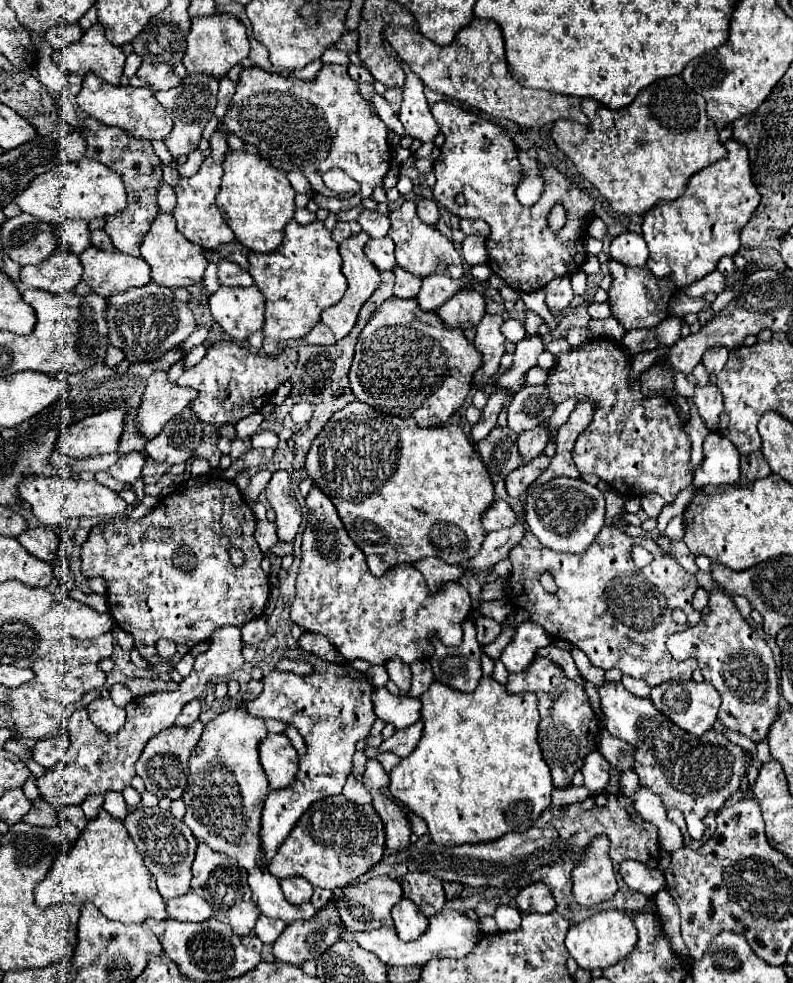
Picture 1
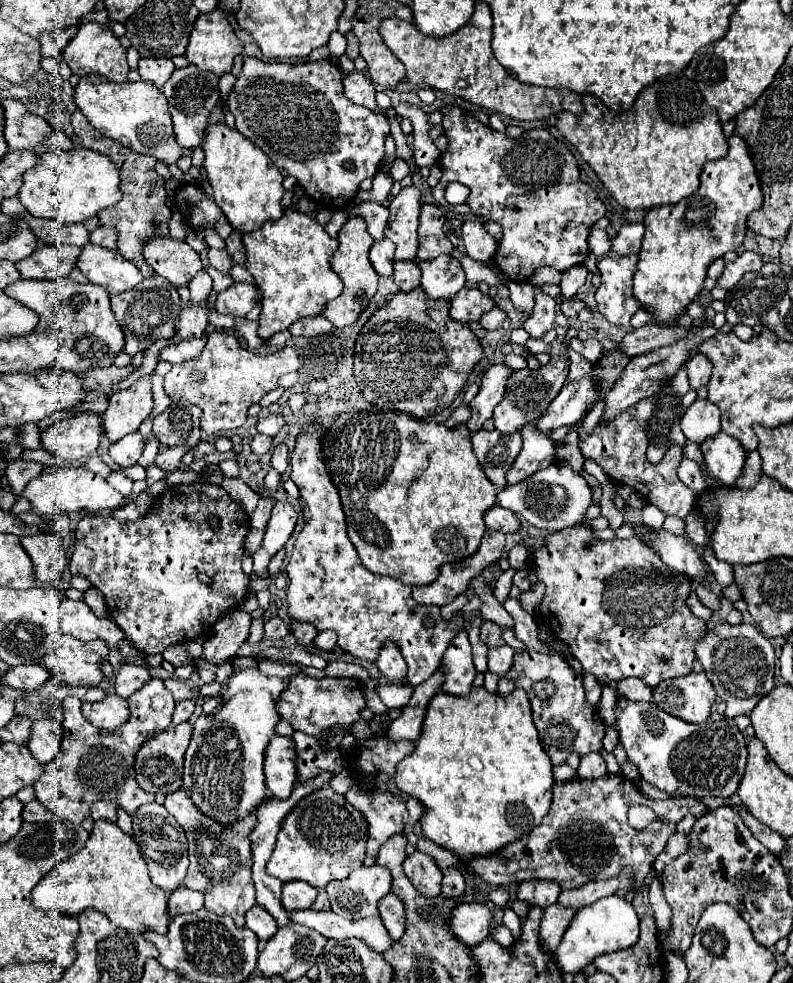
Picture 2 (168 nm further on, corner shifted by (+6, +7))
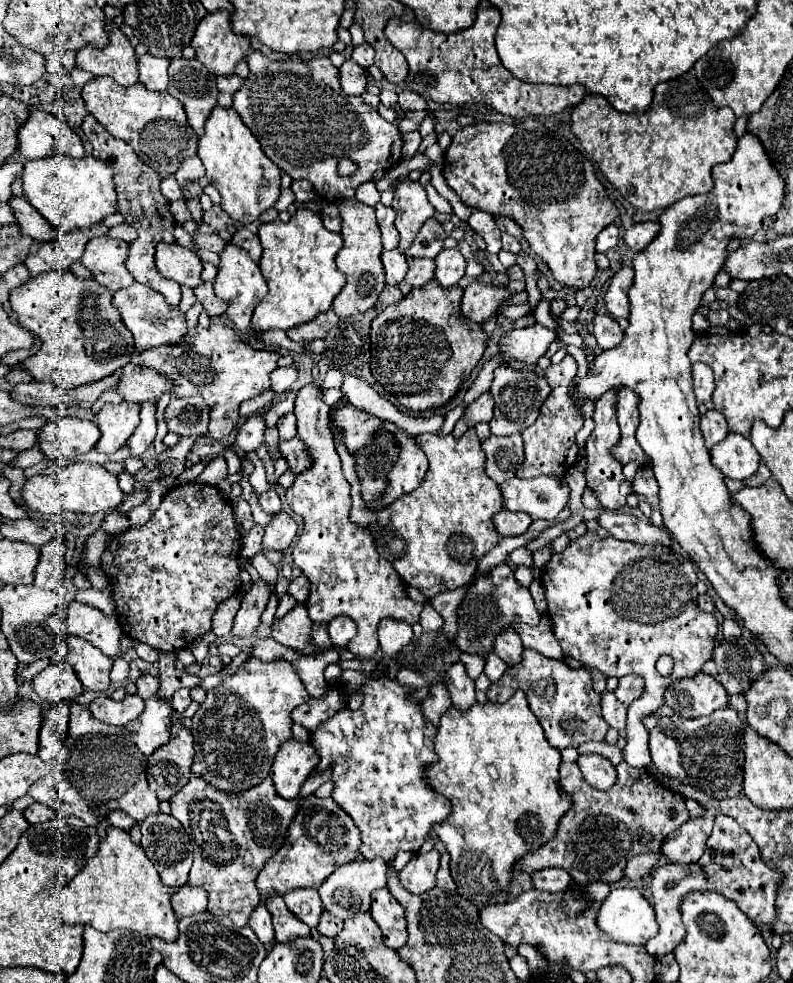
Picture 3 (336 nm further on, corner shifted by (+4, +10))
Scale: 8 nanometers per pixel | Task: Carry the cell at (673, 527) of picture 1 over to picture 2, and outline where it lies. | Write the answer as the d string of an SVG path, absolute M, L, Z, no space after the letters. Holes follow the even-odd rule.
M653 504L643 506L643 522L647 526L663 526L663 520L665 520L665 514L659 508L655 508Z

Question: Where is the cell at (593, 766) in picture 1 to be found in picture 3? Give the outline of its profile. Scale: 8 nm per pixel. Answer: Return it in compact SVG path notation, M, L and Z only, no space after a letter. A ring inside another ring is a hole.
M581 755L577 759L577 765L587 779L587 783L595 789L611 789L615 783L615 767L609 759L601 755Z

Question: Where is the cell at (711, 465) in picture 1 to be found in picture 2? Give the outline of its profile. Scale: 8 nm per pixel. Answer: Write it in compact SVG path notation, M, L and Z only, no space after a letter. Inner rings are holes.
M719 432L713 440L701 444L701 452L705 456L709 474L721 484L733 486L743 472L747 458L747 450L741 446L741 442L725 432Z

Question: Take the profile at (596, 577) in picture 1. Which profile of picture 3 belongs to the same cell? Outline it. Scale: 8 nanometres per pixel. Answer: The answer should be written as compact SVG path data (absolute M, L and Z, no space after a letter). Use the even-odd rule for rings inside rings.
M587 531L581 537L575 537L563 553L553 553L549 563L543 569L543 587L547 597L547 611L553 621L553 633L561 645L561 649L581 661L583 665L589 665L591 669L599 669L605 677L625 677L629 673L637 673L645 679L645 691L639 697L639 701L631 703L627 709L627 745L623 749L623 761L631 767L647 767L651 765L647 739L649 733L639 723L641 717L657 711L663 701L663 693L667 685L671 685L677 679L693 677L701 671L701 665L711 659L711 651L715 647L715 635L717 635L717 621L711 613L701 613L697 607L697 597L687 597L691 591L695 591L695 571L691 565L673 565L677 559L669 559L663 551L653 551L653 547L639 547L637 543L619 541L615 537L601 539L597 533ZM659 655L671 655L675 661L673 673L669 677L659 677L655 669L655 661Z

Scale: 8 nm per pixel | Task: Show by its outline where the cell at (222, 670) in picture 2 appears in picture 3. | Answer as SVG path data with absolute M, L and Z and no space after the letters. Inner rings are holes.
M167 651L167 653L159 653L159 679L161 679L161 689L159 695L169 699L177 689L181 687L197 687L201 683L201 679L197 675L189 675L185 671L175 669L175 651Z

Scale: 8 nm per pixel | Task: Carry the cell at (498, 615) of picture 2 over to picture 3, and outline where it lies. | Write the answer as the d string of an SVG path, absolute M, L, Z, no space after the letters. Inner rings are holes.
M543 617L541 623L537 627L529 627L529 625L511 625L513 631L521 637L523 647L527 649L535 649L545 657L553 657L553 659L563 659L563 651L555 639L555 635L551 633L553 629L549 627L549 619Z

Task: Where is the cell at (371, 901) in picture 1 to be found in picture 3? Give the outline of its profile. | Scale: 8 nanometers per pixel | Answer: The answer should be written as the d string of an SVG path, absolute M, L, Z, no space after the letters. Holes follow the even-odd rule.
M377 857L373 861L353 861L349 865L339 867L319 887L319 895L321 895L325 909L329 913L337 915L339 919L347 919L347 917L357 915L357 913L367 913L371 909L371 893L375 889L387 887L385 873L387 873L387 863L381 857Z

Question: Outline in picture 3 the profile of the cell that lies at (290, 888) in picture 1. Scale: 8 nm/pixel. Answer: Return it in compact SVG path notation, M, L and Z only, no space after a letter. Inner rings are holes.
M293 889L293 891L285 893L283 899L285 899L289 911L293 911L293 915L297 915L309 927L317 927L319 915L323 911L317 889Z

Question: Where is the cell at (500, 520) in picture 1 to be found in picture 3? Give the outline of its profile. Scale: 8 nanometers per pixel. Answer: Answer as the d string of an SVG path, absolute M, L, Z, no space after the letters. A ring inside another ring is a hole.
M501 509L497 515L493 515L493 525L497 529L499 535L523 535L529 525L531 525L531 517L527 513L513 513L513 511L507 511L507 509Z

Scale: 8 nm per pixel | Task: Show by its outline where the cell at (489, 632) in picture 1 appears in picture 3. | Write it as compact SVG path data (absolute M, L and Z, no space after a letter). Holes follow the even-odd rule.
M505 629L503 633L499 633L495 637L495 643L493 643L493 651L509 665L517 665L521 661L521 653L523 653L523 645L521 645L521 639L517 637L517 633L513 629Z

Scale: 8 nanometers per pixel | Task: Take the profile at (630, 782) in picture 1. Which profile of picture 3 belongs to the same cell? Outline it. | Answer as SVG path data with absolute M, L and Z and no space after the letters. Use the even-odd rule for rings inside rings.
M605 691L605 693L601 695L601 709L603 709L605 721L607 721L611 727L615 727L617 731L625 731L627 707L623 707L613 693Z

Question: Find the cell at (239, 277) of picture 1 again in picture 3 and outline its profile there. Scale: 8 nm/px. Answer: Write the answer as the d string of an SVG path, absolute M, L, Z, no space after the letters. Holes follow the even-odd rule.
M193 233L193 239L195 239L197 247L209 249L217 255L221 255L225 251L225 245L227 245L219 235L211 235L211 233Z

